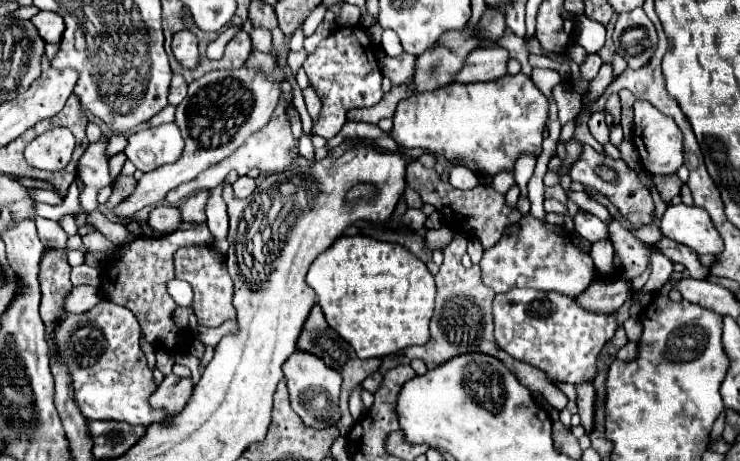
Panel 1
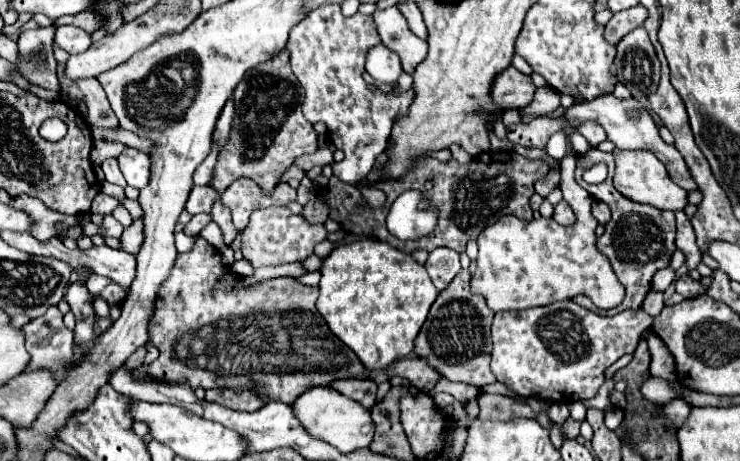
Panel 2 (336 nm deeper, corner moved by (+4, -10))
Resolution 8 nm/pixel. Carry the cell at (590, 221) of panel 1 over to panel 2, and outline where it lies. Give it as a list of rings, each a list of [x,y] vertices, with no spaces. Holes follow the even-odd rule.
[[[563,199],[555,205],[555,211],[553,211],[553,219],[559,223],[559,225],[571,225],[575,223],[575,215],[573,215],[573,209],[569,207],[569,203]]]

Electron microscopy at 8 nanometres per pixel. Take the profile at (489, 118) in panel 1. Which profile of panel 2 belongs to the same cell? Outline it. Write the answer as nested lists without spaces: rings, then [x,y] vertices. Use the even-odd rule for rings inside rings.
[[[603,95],[603,97],[597,97],[593,101],[587,101],[587,103],[579,103],[579,105],[569,107],[565,111],[565,117],[567,117],[567,121],[569,121],[569,125],[573,129],[579,127],[581,123],[589,121],[589,119],[601,123],[603,129],[605,129],[605,133],[607,133],[607,137],[609,137],[609,141],[613,141],[619,149],[647,149],[647,151],[655,153],[657,159],[663,161],[663,165],[667,165],[667,171],[669,171],[671,179],[679,187],[683,187],[685,191],[699,189],[697,183],[693,181],[693,177],[691,177],[691,173],[689,173],[689,169],[687,169],[687,165],[685,165],[685,161],[681,157],[681,153],[673,145],[667,145],[659,137],[659,129],[653,123],[649,111],[637,99],[633,99],[633,97],[631,99],[617,99],[615,95]]]

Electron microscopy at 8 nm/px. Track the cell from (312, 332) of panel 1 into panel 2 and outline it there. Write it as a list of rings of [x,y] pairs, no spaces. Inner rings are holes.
[[[203,237],[195,239],[191,251],[177,255],[175,265],[169,273],[159,291],[153,309],[153,317],[148,326],[149,340],[159,349],[159,357],[145,367],[133,371],[135,381],[161,381],[169,385],[189,385],[193,391],[197,387],[203,389],[219,389],[219,387],[235,387],[251,389],[251,383],[263,383],[267,397],[259,395],[265,403],[271,399],[279,399],[283,403],[293,403],[303,391],[317,387],[317,385],[331,385],[335,379],[389,379],[393,375],[405,377],[413,387],[421,391],[431,391],[435,383],[441,379],[441,373],[429,367],[429,363],[421,357],[415,359],[399,359],[389,365],[385,371],[367,371],[357,355],[337,339],[331,329],[327,327],[325,319],[315,307],[317,301],[317,287],[307,287],[297,283],[291,277],[269,279],[251,287],[237,287],[235,277],[221,265],[219,251],[209,245]]]

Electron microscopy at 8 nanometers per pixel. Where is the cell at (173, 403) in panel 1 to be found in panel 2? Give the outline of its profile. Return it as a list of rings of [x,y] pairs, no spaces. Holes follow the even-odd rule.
[[[209,389],[205,393],[207,401],[225,405],[229,409],[237,409],[237,411],[257,411],[261,409],[265,403],[251,391],[233,391],[233,389]]]

